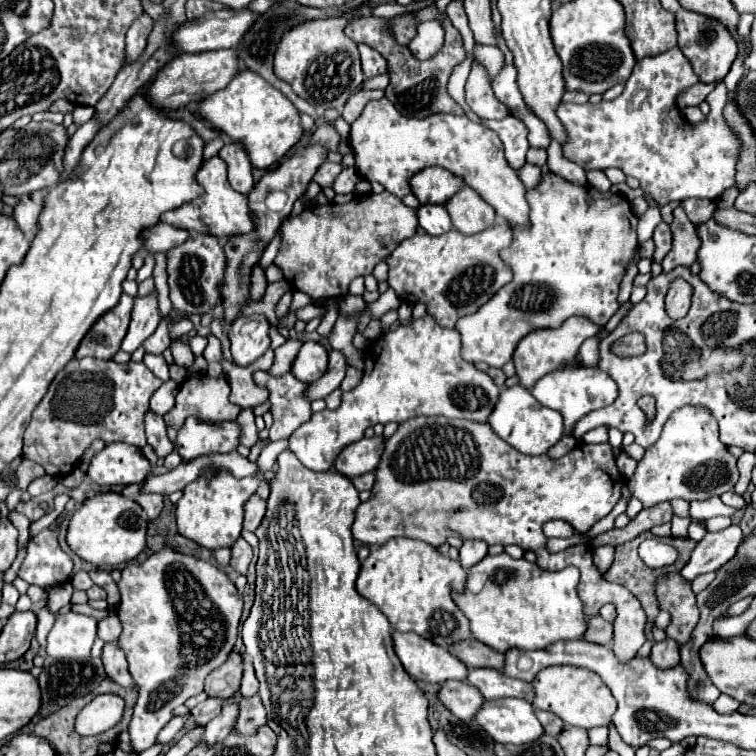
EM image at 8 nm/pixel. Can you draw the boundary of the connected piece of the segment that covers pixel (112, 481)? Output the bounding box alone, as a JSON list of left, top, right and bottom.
[86,441,150,487]

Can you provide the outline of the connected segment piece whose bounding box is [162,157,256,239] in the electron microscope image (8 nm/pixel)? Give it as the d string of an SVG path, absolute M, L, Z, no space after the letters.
M212 157L204 161L204 165L198 171L198 183L204 189L204 195L200 195L200 199L194 199L194 203L180 207L178 211L168 211L166 215L162 215L164 223L186 231L198 231L202 235L214 235L218 239L246 235L256 229L252 209L248 205L248 197L230 187L226 179L226 163L222 163L220 157Z

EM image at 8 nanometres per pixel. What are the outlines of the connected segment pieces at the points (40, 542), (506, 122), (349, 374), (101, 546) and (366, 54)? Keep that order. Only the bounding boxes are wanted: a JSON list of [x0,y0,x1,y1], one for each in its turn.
[[18,529,72,587],[484,115,530,169],[340,366,363,392],[66,491,148,567],[358,43,388,79]]

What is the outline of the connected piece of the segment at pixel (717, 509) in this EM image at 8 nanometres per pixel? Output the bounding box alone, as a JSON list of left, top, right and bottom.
[689,496,737,520]

